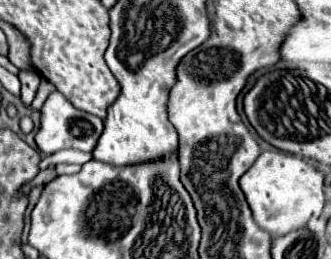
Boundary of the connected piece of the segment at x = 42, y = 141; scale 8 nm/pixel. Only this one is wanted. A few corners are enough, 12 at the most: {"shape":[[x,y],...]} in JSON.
{"shape":[[49,94],[34,139],[43,154],[91,152],[101,118]]}

